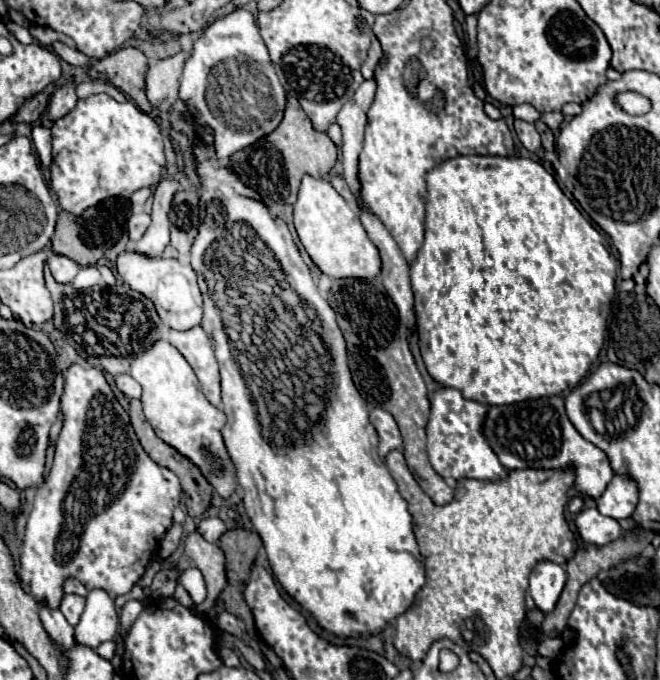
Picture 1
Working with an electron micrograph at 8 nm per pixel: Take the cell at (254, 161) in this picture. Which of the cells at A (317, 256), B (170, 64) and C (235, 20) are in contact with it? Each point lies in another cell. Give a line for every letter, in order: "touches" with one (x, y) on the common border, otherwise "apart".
A: touches (300, 184)
B: apart
C: touches (271, 131)

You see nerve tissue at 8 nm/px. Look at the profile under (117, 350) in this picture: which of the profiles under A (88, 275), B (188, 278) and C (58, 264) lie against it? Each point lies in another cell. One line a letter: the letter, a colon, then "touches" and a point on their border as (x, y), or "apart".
A: touches (84, 290)
B: touches (148, 299)
C: touches (54, 278)

